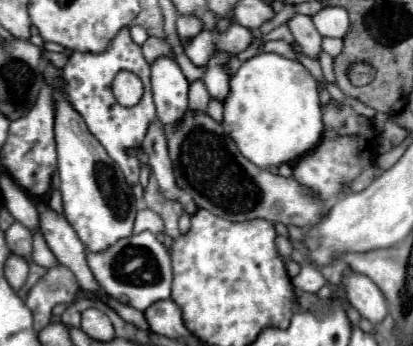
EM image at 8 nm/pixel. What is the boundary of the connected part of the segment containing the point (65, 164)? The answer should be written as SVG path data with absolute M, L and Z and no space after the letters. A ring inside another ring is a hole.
M56 105L56 147L58 147L58 189L64 201L64 217L78 233L84 247L100 253L114 241L132 235L136 199L120 167L108 157L98 139L86 129L82 117L68 105Z

